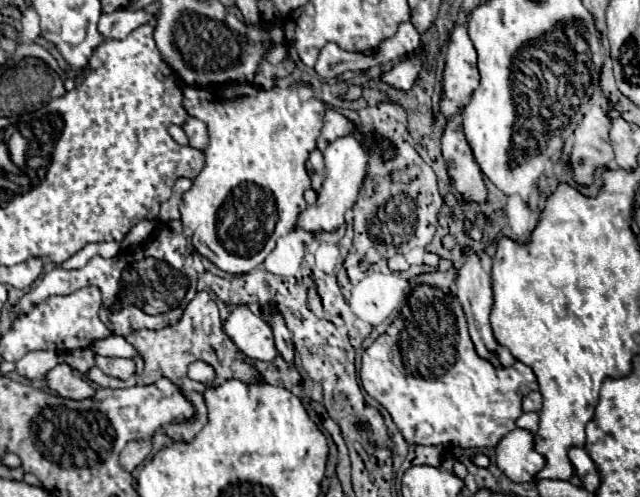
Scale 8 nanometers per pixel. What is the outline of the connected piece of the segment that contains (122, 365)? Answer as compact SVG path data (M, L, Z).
M95 355L95 363L101 371L119 379L127 379L135 373L135 363L131 359L109 359L109 357Z

